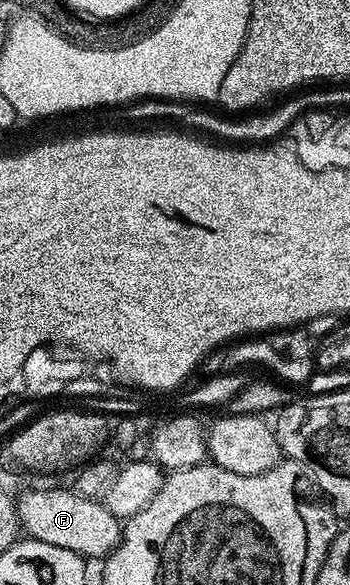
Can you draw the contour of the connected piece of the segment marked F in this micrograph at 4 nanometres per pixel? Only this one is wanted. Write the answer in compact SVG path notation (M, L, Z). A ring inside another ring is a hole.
M39 488L18 497L19 523L28 537L73 550L73 554L88 561L102 561L119 545L121 521L109 514L107 505L90 496L80 496L78 491L67 488Z

